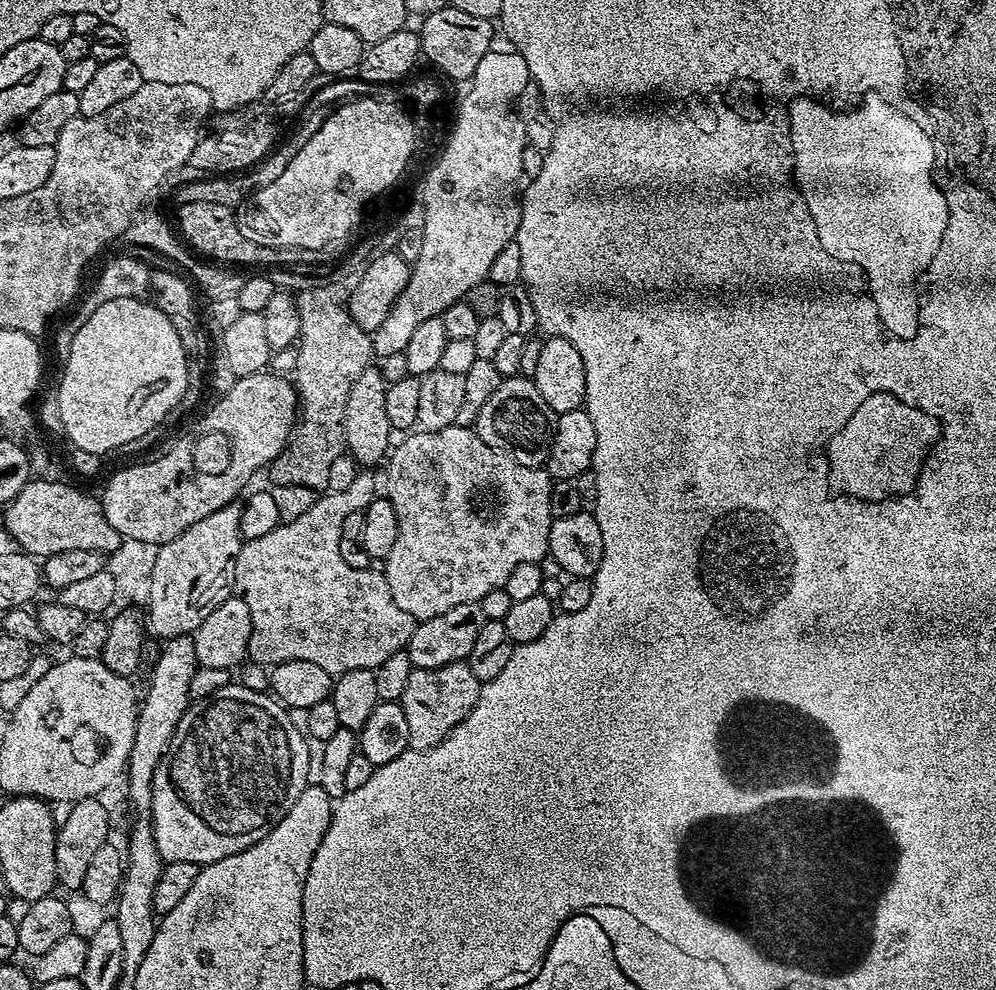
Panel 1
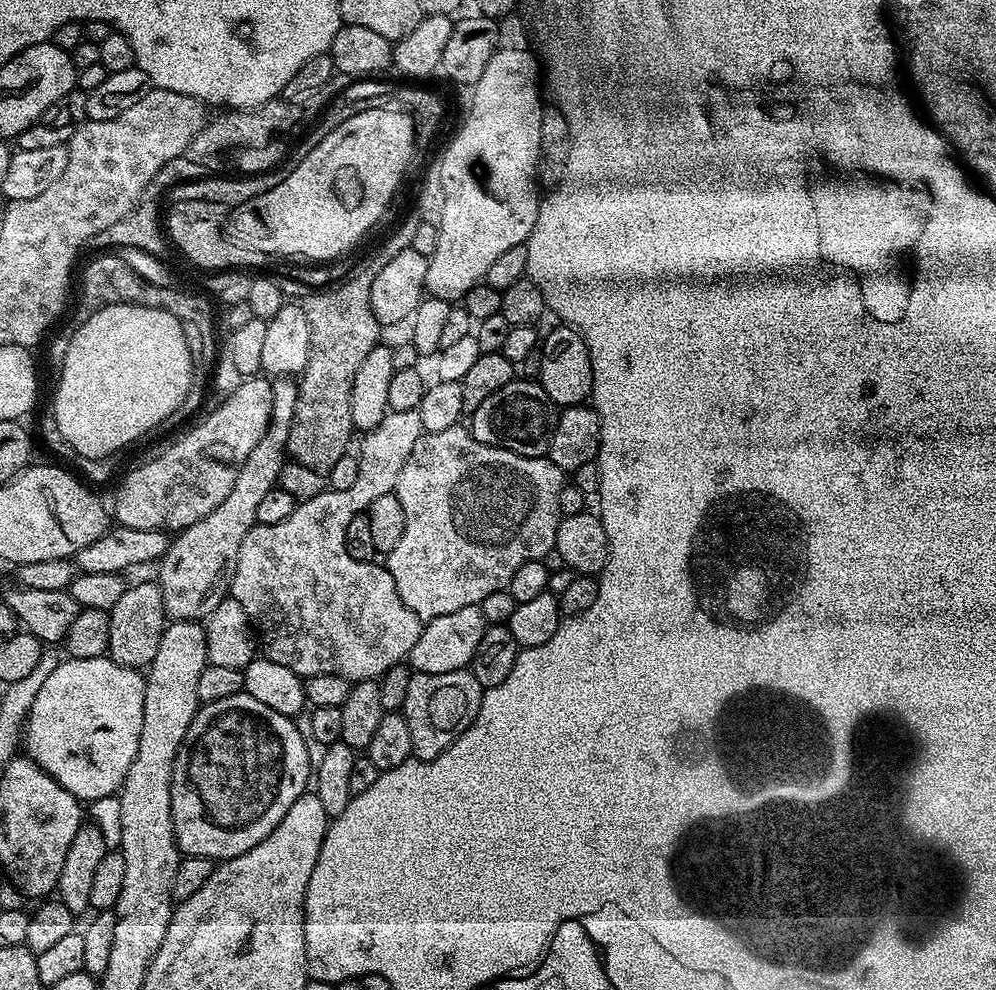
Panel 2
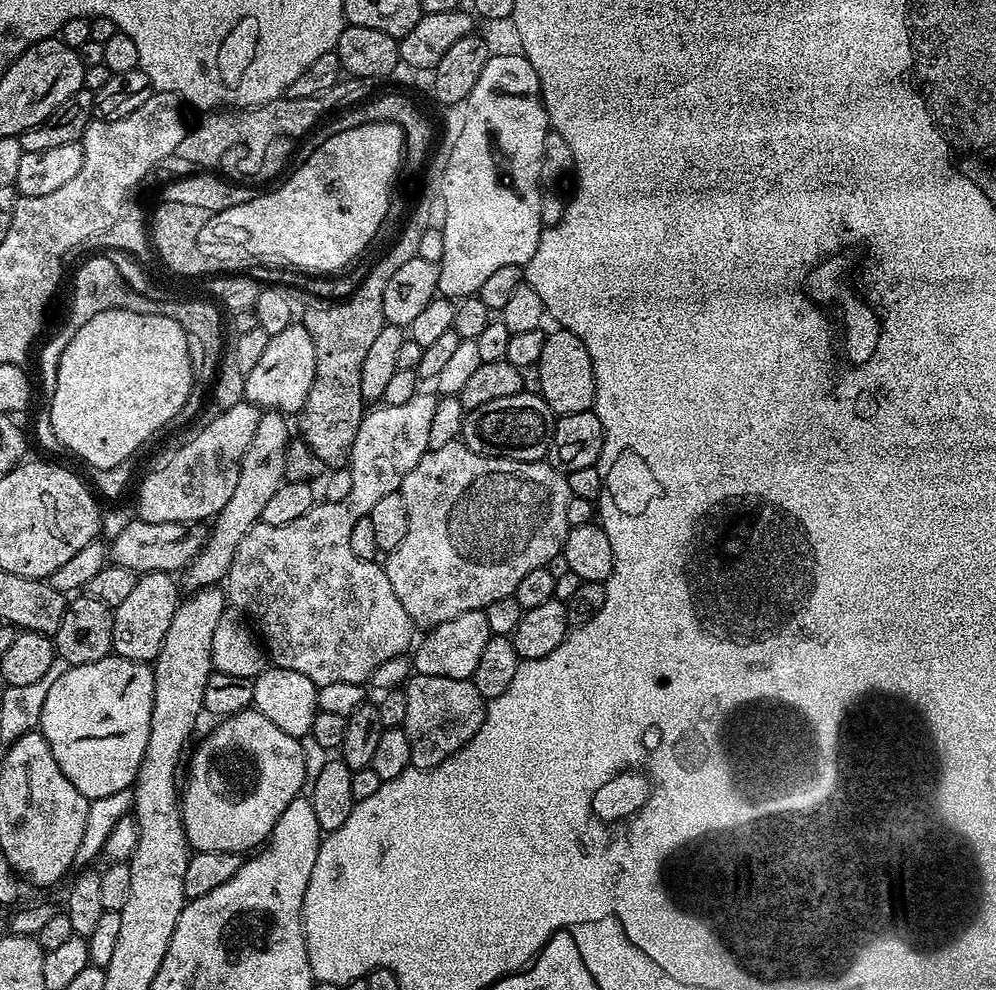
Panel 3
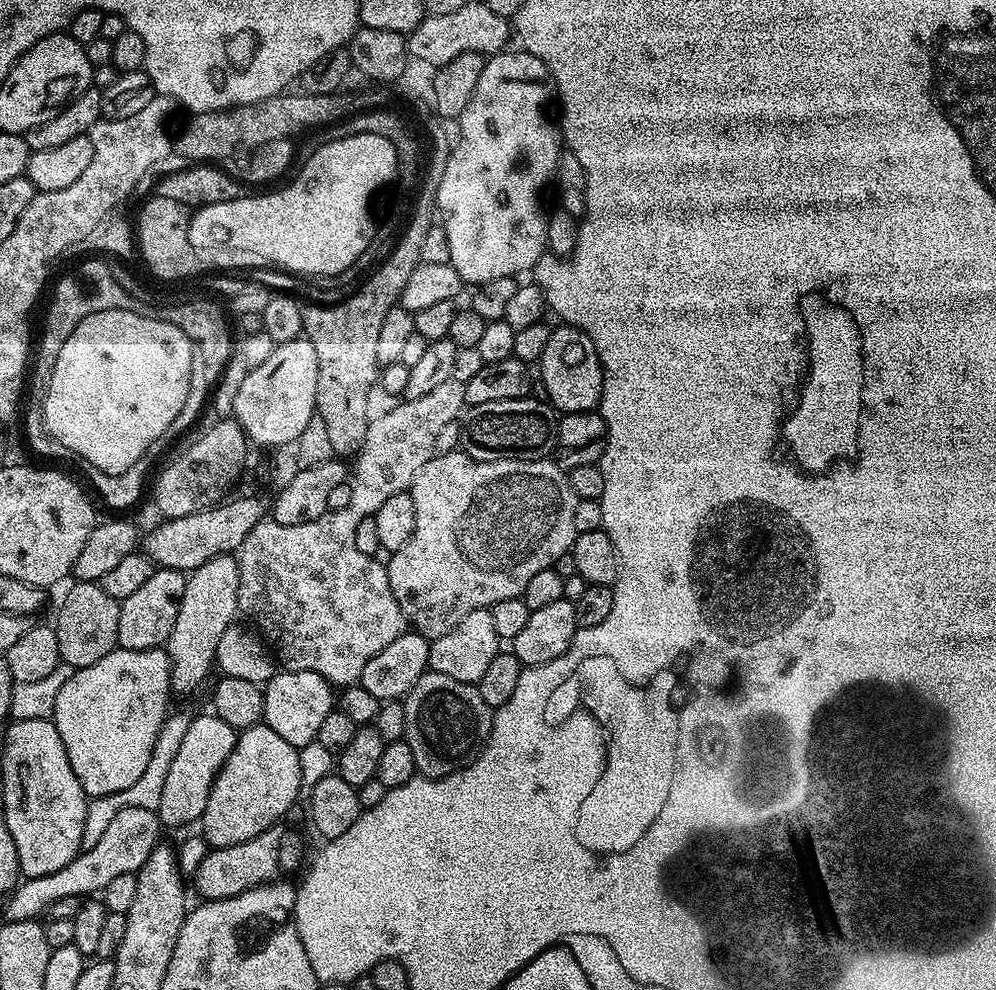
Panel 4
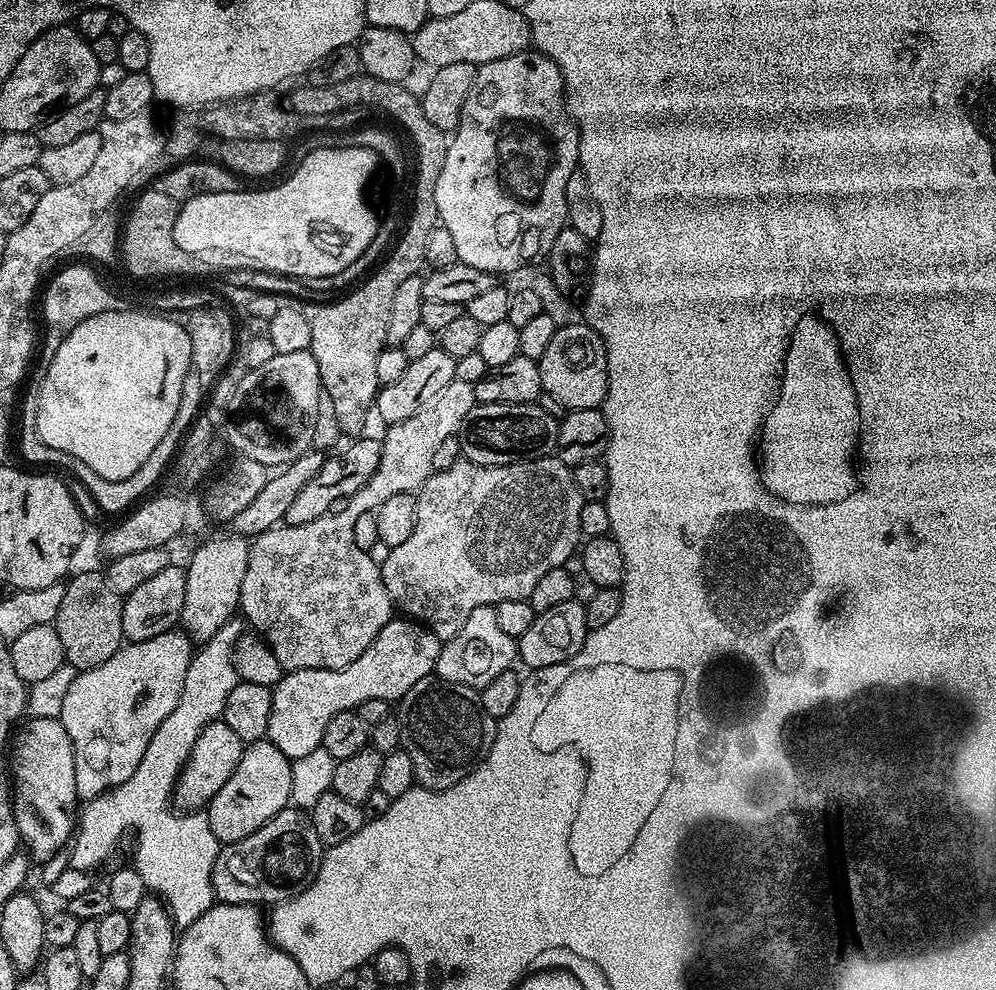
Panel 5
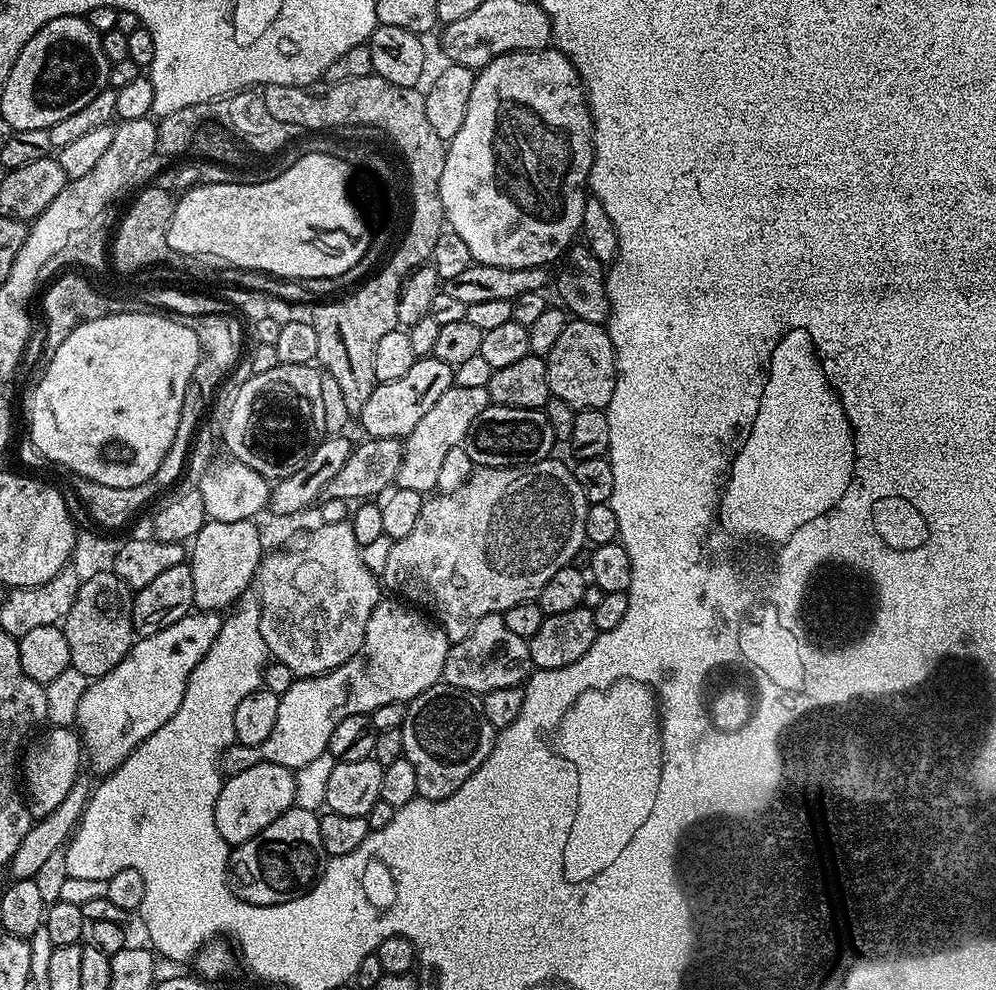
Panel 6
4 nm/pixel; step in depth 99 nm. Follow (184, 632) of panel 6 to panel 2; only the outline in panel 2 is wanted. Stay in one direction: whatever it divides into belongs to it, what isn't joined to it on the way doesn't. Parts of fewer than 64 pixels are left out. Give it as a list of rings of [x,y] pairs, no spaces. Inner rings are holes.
[[[107,655],[81,660],[61,659],[54,674],[50,674],[42,690],[38,690],[34,706],[30,706],[22,741],[26,756],[80,802],[119,793],[126,770],[130,770],[130,762],[134,762],[134,754],[138,754],[138,738],[142,738],[145,679],[143,671],[122,666]]]

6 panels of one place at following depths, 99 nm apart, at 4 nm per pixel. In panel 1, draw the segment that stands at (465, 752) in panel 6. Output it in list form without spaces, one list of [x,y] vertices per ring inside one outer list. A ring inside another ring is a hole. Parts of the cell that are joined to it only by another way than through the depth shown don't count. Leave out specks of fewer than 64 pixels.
[[[467,662],[447,664],[437,668],[413,668],[410,682],[400,695],[398,703],[406,714],[406,723],[410,729],[412,748],[433,748],[442,742],[454,726],[458,726],[474,710],[480,697],[482,681],[474,678]]]

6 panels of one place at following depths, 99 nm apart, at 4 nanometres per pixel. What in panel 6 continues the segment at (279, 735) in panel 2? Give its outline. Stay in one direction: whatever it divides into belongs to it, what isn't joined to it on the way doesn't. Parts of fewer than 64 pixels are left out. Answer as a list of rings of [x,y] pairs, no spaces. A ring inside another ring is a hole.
[[[263,759],[248,770],[229,775],[221,783],[218,802],[214,806],[214,822],[224,841],[235,846],[252,840],[262,830],[266,830],[266,826],[270,826],[274,818],[281,816],[295,803],[293,769],[278,766],[273,760]]]

